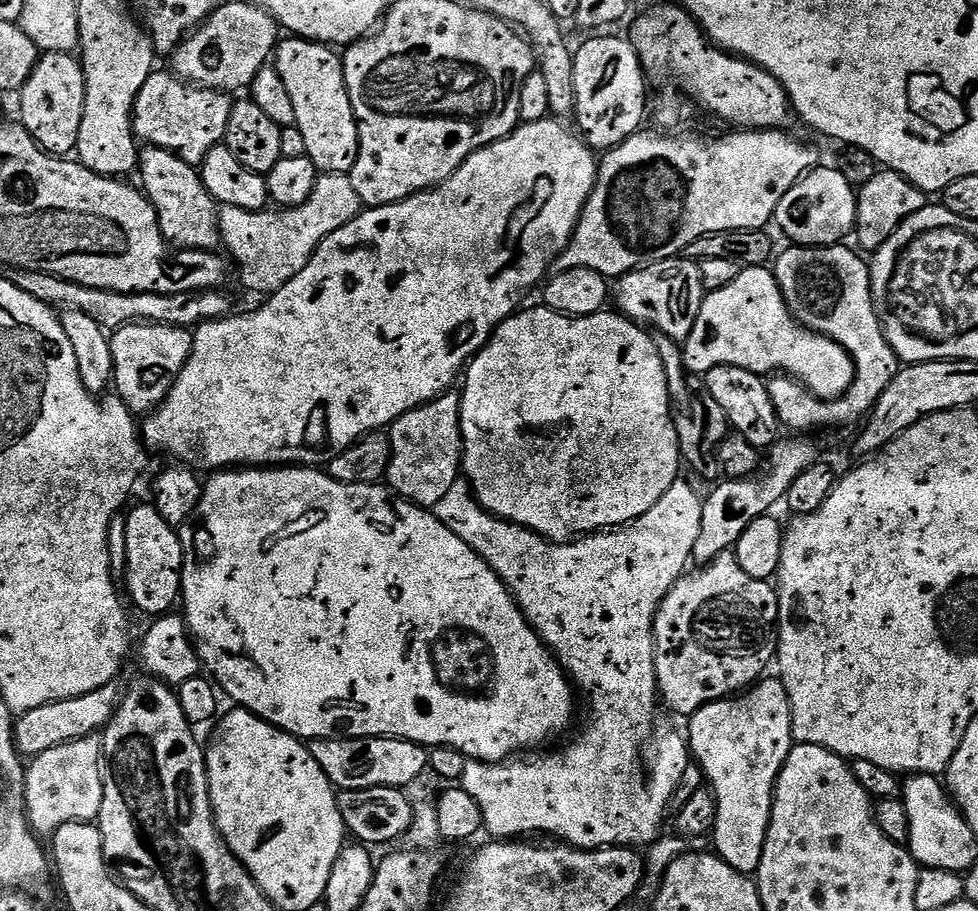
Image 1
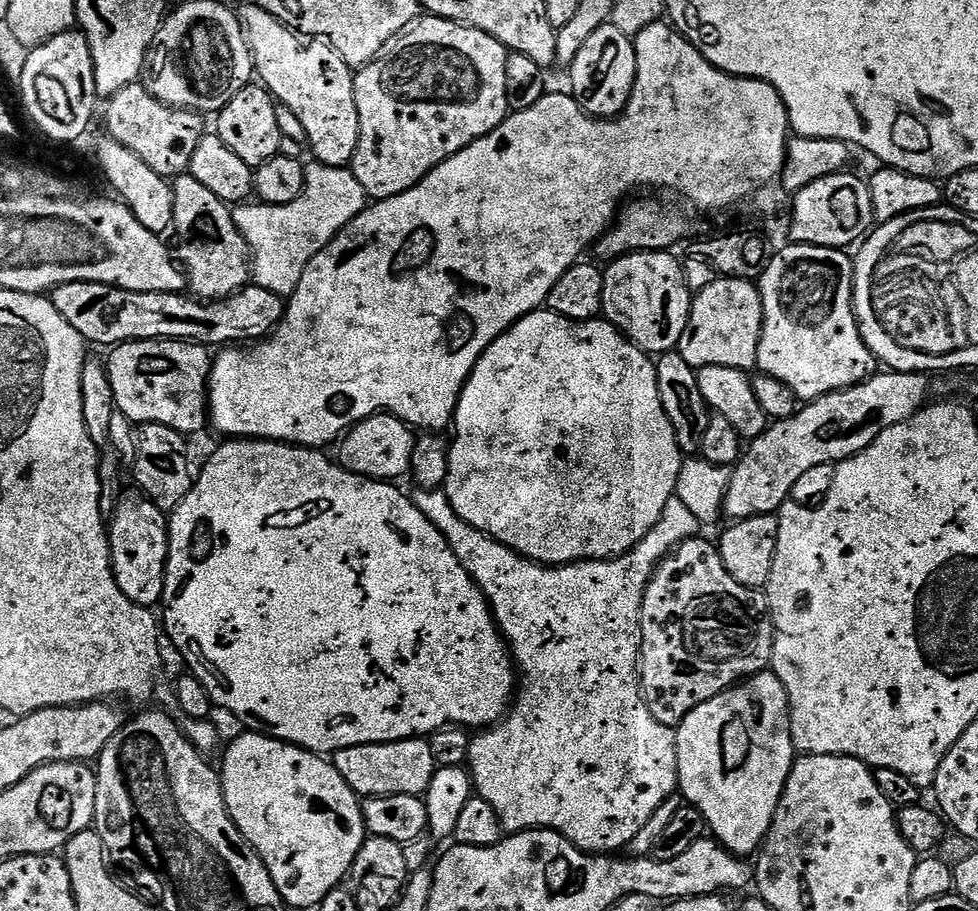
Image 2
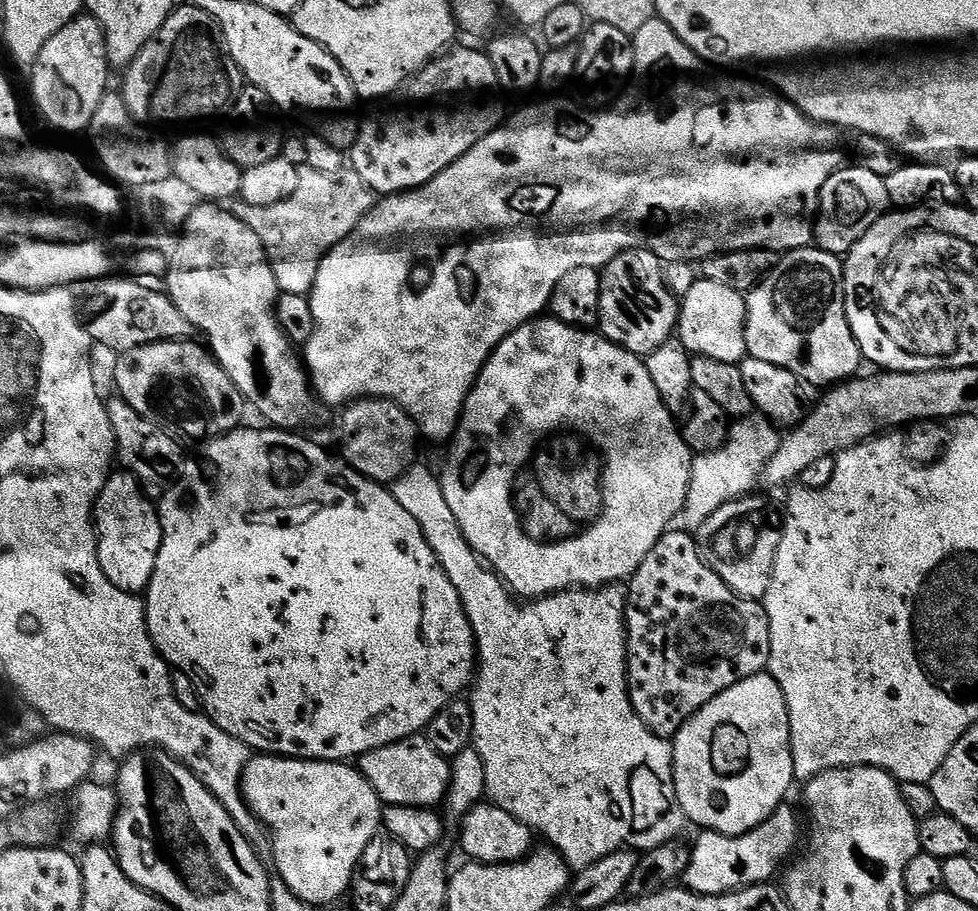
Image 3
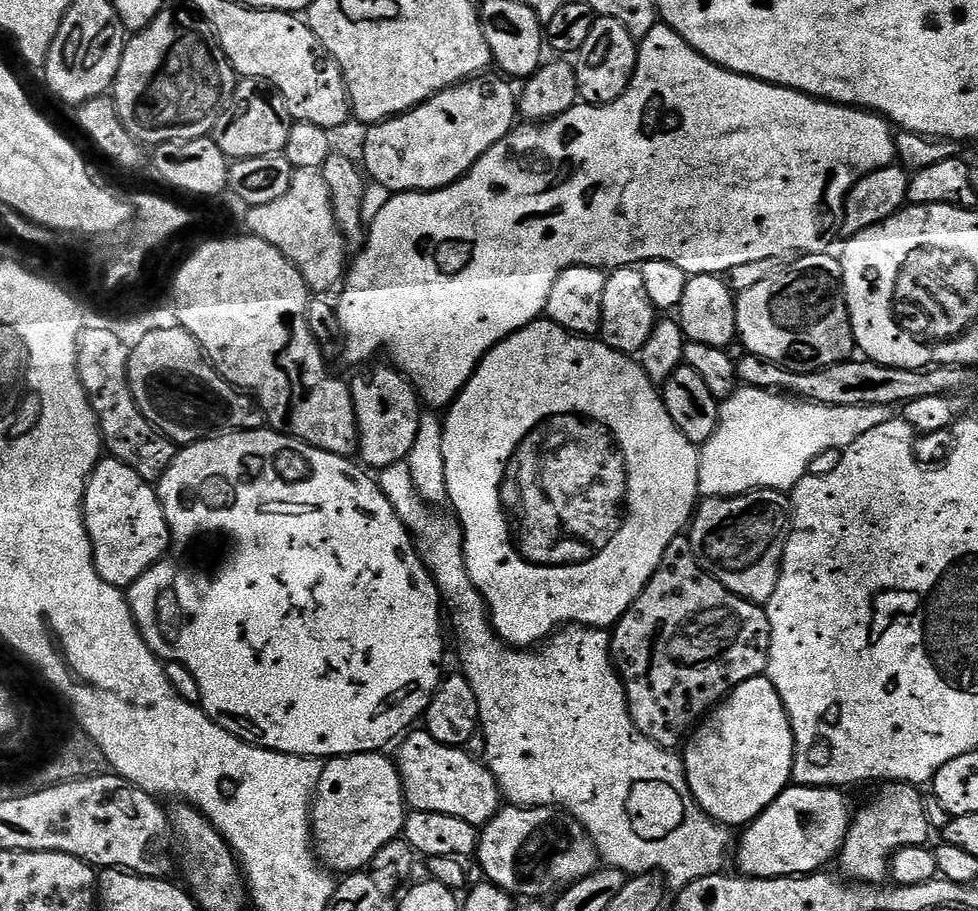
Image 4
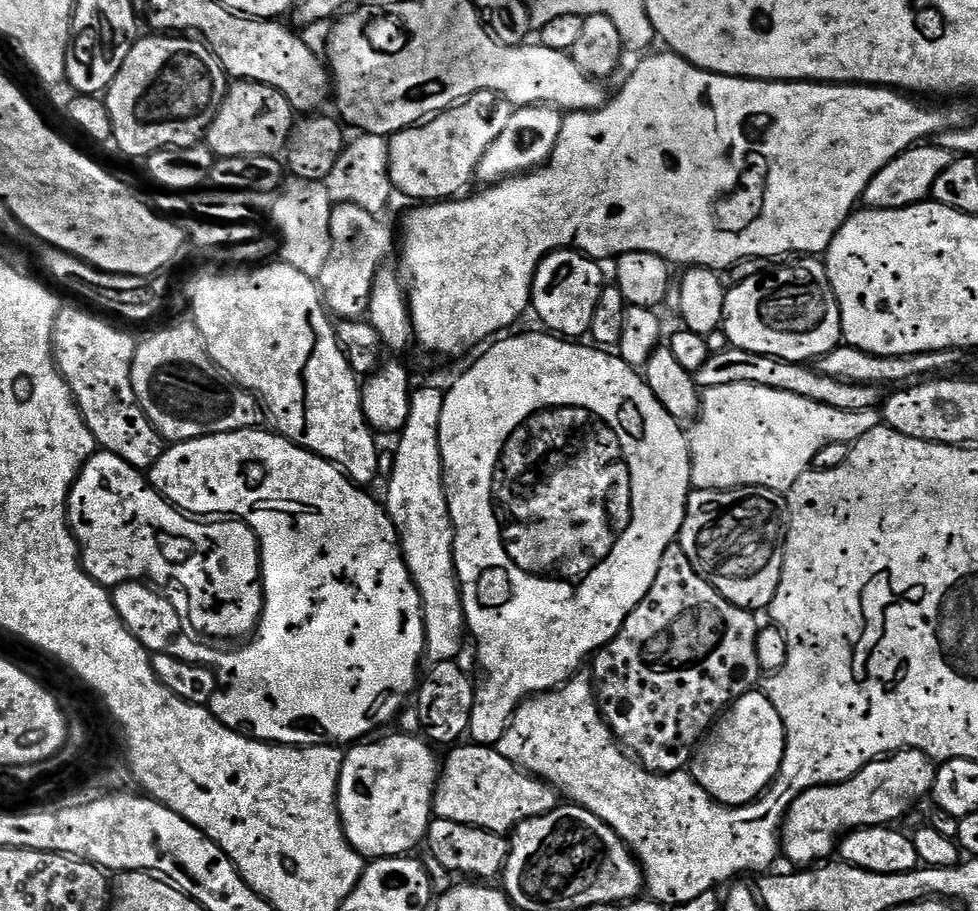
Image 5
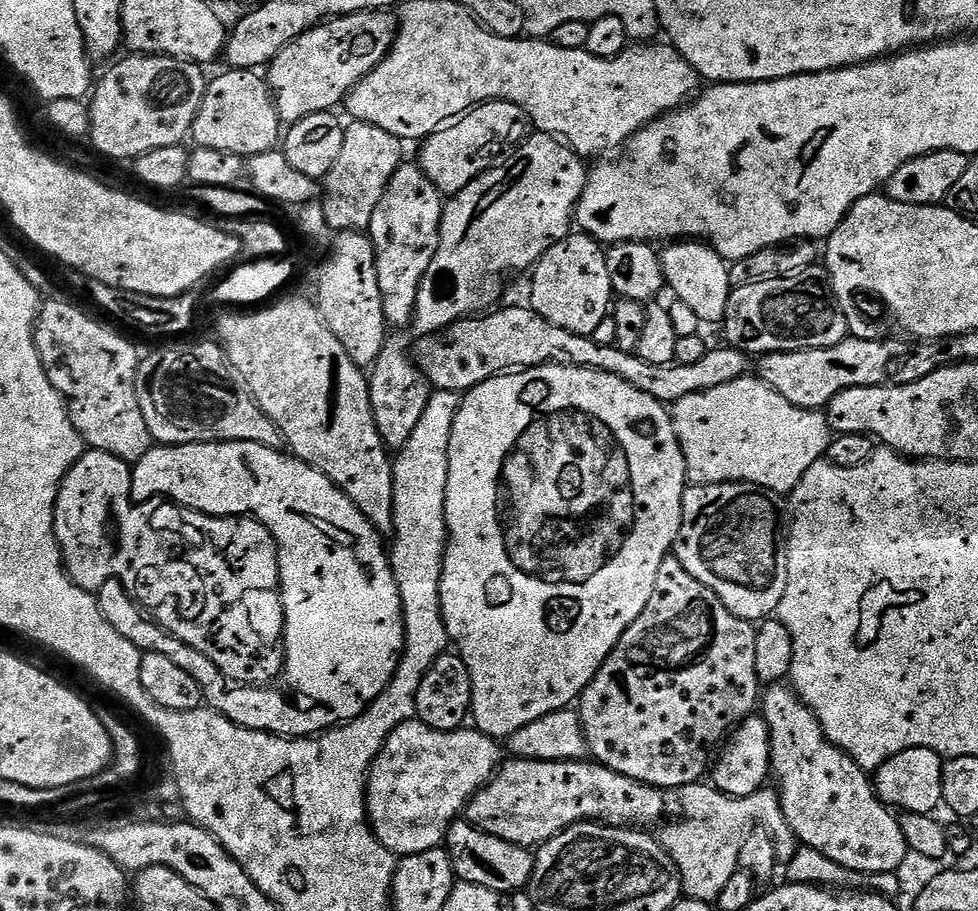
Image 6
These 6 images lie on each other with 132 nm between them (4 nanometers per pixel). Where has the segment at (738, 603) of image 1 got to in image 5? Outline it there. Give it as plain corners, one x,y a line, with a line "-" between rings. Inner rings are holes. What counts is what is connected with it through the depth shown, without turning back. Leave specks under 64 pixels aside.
679,542
671,544
666,550
666,554
662,554
662,566
658,566
654,586
650,586
643,602
628,615
618,635
607,646
601,648
594,657
594,664
596,663
594,687
596,698
600,701
600,713
604,715
608,729
616,737
620,747
631,753
648,771
667,774
687,769
692,763
692,757
696,755
697,748
700,747
704,737
708,735
721,713
738,698
753,691
761,683
760,628
752,616
755,615
749,609
734,606
726,598
722,598
722,594
718,594
718,590
714,590
714,586
710,586
710,582
706,582
697,574

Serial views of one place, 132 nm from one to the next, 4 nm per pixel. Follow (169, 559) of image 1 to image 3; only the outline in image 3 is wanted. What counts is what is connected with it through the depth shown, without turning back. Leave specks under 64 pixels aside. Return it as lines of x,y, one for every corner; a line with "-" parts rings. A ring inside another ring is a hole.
113,471
100,491
94,513
98,562
106,578
110,578
118,590
133,594
143,593
147,589
154,574
154,566
160,560
162,546
160,514
157,505
148,501
147,494
131,472

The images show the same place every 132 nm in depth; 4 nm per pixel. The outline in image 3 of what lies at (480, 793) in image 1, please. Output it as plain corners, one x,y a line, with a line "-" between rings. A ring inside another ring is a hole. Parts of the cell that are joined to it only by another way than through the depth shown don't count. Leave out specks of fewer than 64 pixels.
417,462
408,468
390,485
390,491
398,503
404,507
422,526
422,532
428,544
434,550
446,578
454,582
454,588
462,598
462,606
468,615
470,626
476,635
476,658
478,667
471,689
470,703
474,714
474,734
472,747
478,750
482,766
486,766
486,796
506,814
514,814
533,833
545,836
547,843
563,856
569,869
581,870
599,859
606,858
611,852
620,849
647,850
657,848
671,840
679,840
685,835
686,817
678,802
674,766
672,765
672,745
663,736
655,736
638,718
628,693
628,627
624,624
624,611
628,605
628,589
623,583
605,584
602,588
570,588
567,592
556,592
553,596
542,596
521,602
510,591
507,584
480,559
480,555
470,546
462,534
454,510
446,503
446,494
441,477
436,476
423,462

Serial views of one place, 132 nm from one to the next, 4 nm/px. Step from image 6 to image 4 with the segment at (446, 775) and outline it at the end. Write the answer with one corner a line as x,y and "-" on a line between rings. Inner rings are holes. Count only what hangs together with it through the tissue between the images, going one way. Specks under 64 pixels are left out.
363,752
362,754
354,754
353,756
338,756
329,759
324,764
324,773
320,776
320,781
316,787
316,798
312,805
312,835
314,837
314,847
318,853
319,859
322,861
323,867
331,870
336,874
351,874
367,869
371,865
372,859
378,854
378,850
382,850
384,846
392,840
401,839
404,831
404,822
406,819
406,801
404,798
404,784
400,780
400,770
396,767
396,761
391,755
379,752

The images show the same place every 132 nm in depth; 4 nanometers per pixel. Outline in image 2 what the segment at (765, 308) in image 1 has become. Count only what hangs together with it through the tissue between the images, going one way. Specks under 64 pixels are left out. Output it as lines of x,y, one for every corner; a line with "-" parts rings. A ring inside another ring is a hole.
717,278
706,290
695,293
682,354
688,365
697,370
706,366
752,370
756,368
763,331
764,300
759,287
750,280

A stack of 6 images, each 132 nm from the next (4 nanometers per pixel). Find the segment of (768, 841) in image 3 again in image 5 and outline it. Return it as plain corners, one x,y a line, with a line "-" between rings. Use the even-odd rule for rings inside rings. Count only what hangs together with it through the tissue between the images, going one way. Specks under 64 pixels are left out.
901,750
891,756
883,757
870,762
855,778
841,784
822,784
810,786
806,791
799,793
786,809
780,842
782,856
789,860
792,866
812,866
817,862
824,862
828,856
837,851
842,837
862,828
878,828
892,826
900,820
915,804
920,804
931,797
932,787
936,781
937,765
924,752
915,750

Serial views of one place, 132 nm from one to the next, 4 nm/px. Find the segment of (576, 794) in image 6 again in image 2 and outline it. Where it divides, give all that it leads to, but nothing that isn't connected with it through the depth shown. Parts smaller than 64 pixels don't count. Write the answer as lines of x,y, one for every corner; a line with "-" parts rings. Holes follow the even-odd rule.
427,739
399,740
389,744
363,744
338,750
334,754
338,774
361,798
410,794
423,797
438,767
431,743

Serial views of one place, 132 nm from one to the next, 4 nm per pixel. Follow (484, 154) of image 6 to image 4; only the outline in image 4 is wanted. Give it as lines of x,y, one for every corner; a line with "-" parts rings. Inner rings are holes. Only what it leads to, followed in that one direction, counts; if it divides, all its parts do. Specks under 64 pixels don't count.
492,75
474,76
434,94
417,108
371,125
365,131
362,161
371,183
381,184
392,194
433,192
463,178
490,146
508,136
518,120
518,96
514,88
512,92
513,85

